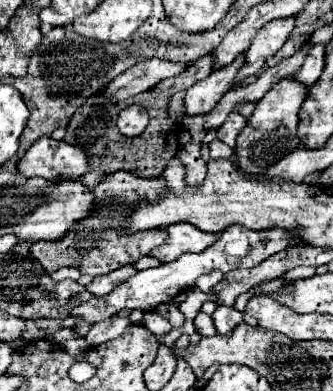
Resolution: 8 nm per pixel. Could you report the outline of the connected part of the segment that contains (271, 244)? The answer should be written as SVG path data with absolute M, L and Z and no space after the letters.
M229 225L219 235L219 239L211 247L207 247L205 251L187 253L187 255L181 255L179 259L175 259L171 263L161 263L159 267L143 269L143 271L135 273L123 285L115 287L109 295L93 297L89 303L73 307L71 315L77 315L77 317L81 317L87 323L99 323L99 321L119 313L121 309L153 311L159 303L169 303L169 301L173 301L175 295L183 293L185 289L191 289L195 285L195 279L199 279L201 275L207 275L211 271L229 273L229 271L241 269L241 267L255 267L265 257L269 257L269 255L273 255L277 251L283 251L285 247L295 243L295 239L299 239L299 227L295 227L295 229L263 229L263 231L255 231L255 229L247 229L243 225Z

